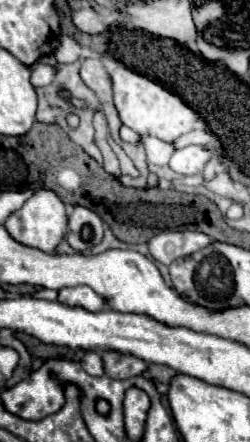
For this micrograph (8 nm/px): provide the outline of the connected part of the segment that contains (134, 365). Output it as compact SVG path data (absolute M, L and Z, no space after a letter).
M102 352L102 362L104 372L116 380L140 376L148 370L148 364L144 364L144 360L132 360L132 356L116 356L116 352Z

